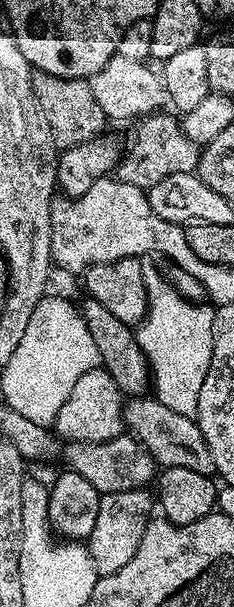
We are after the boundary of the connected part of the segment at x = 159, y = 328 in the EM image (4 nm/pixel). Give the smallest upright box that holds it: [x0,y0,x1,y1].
[134,255,215,418]

